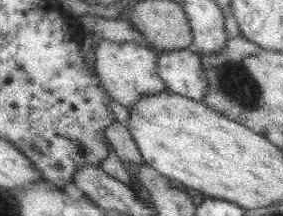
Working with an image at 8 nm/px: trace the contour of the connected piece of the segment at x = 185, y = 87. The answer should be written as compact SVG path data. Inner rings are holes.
M193 48L163 50L157 67L169 92L204 101L208 93L207 75L201 65L201 55Z

